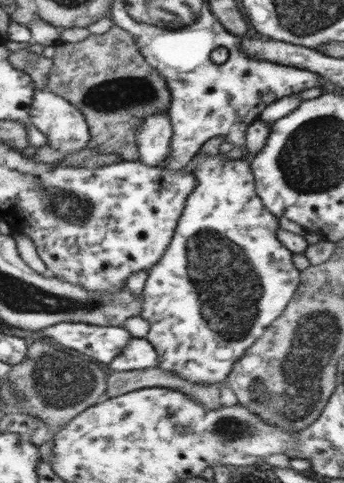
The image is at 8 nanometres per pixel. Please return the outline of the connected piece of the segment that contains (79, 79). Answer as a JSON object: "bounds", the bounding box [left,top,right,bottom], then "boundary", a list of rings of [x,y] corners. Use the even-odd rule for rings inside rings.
{"bounds":[47,25,171,161],"boundary":[[[113,25],[103,34],[90,34],[77,43],[58,43],[52,67],[48,72],[47,89],[72,103],[84,115],[90,140],[103,154],[119,154],[124,161],[140,161],[137,151],[137,134],[144,116],[168,111],[171,95],[166,79],[140,54],[134,35]]]}

